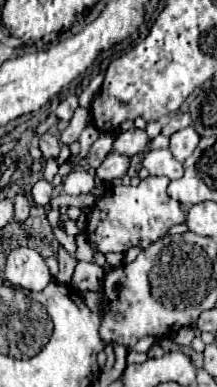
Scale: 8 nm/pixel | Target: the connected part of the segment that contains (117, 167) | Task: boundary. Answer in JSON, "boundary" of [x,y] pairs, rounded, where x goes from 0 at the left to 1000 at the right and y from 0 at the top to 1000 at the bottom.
{"boundary":[[[502,398],[475,424],[447,434],[447,460],[512,470],[530,460],[567,460],[604,429],[604,408],[548,403],[548,398]]]}

